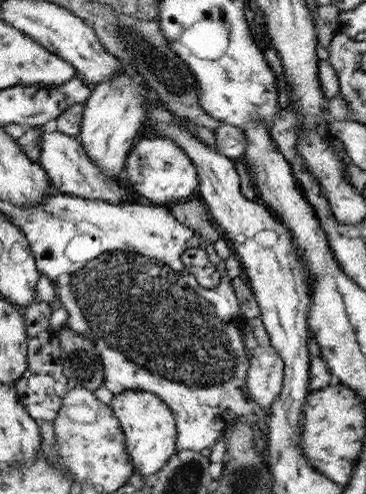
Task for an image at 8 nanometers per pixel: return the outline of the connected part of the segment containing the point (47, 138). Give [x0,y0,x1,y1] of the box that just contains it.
[38,124,137,204]

